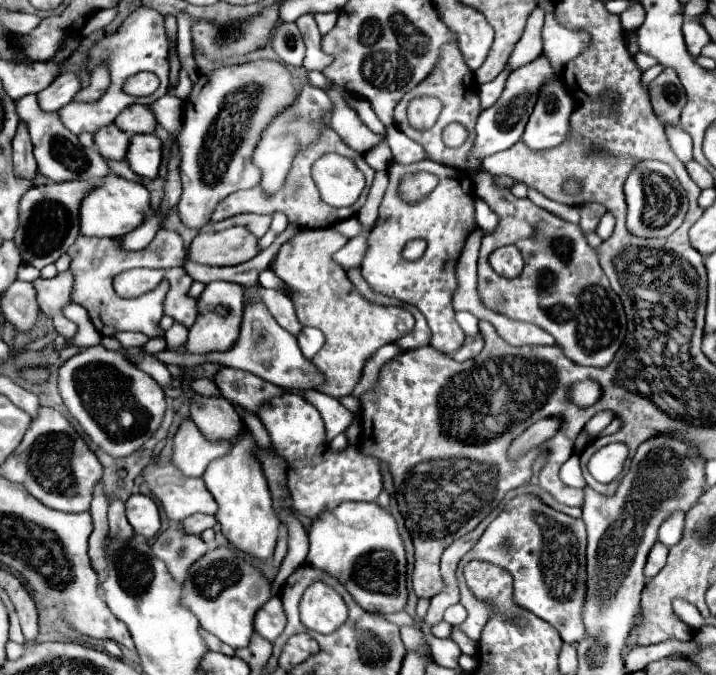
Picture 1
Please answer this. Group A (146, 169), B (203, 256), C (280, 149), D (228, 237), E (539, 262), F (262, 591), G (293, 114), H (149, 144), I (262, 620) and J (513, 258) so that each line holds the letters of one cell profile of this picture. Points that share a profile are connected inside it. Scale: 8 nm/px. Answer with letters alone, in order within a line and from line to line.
A H
B D
C G
E
F
I
J

